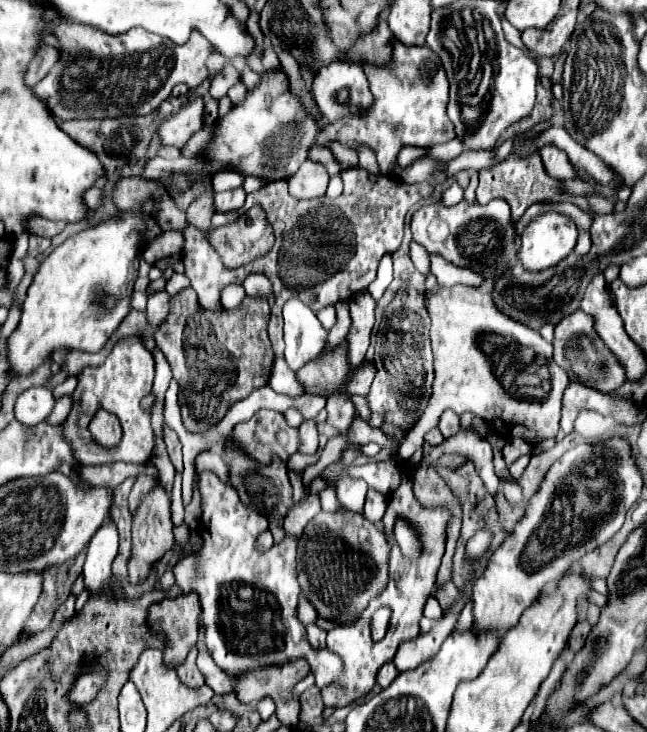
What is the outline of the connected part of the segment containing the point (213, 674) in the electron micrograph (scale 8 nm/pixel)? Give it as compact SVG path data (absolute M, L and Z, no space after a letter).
M199 615L199 639L196 647L198 649L197 666L205 678L205 684L213 689L216 694L229 694L233 692L233 682L230 677L220 669L205 648L205 627L203 617Z

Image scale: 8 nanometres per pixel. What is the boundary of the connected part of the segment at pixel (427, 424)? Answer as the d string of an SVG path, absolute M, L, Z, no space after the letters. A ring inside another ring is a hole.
M455 285L449 291L439 291L437 295L427 295L427 311L431 317L431 345L435 357L435 381L431 387L431 397L423 417L405 437L399 447L399 457L411 457L421 445L423 435L433 429L445 409L453 409L457 415L473 413L495 427L505 439L519 437L531 445L541 443L543 439L555 437L559 433L559 417L561 417L561 399L563 391L569 385L565 371L553 363L553 347L547 343L537 331L525 327L519 321L513 321L505 313L501 313L493 299L483 293L479 287ZM481 333L501 333L501 337L513 337L519 345L533 349L539 357L549 361L549 393L541 397L541 401L533 401L533 397L517 397L517 393L509 393L497 375L493 373L493 365L489 365L489 357L481 349Z

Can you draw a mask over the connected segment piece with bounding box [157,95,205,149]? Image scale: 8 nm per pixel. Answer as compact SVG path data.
M193 95L187 105L183 105L177 113L173 113L159 125L157 133L161 145L173 145L181 149L189 141L189 137L203 127L203 109L203 97Z

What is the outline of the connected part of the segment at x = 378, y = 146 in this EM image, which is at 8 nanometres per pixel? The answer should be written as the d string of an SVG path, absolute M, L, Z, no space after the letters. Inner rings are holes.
M395 39L391 41L391 47L393 53L387 65L373 65L367 61L361 63L369 79L373 103L367 109L359 109L355 115L329 123L321 131L321 137L317 137L319 147L329 147L333 141L347 149L367 145L375 151L381 173L391 171L401 145L429 147L453 139L453 123L445 113L445 105L449 101L449 83L445 69L441 69L441 61L437 61L437 55L425 45L407 47Z

